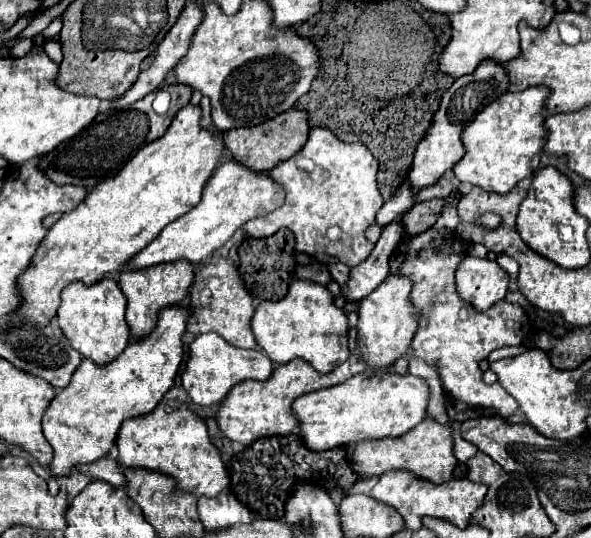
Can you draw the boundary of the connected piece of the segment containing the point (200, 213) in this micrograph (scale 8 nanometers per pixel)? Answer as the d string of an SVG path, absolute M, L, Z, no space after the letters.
M231 158L213 172L211 180L207 182L207 188L203 190L201 202L181 218L167 224L149 246L145 246L139 254L131 258L129 268L139 270L149 268L153 264L175 262L179 258L185 258L193 264L201 264L217 248L221 248L239 226L243 226L255 216L261 216L263 212L273 212L275 208L279 208L279 204L283 204L283 200L285 190L279 182L271 178L269 172L251 170L239 164L235 158Z

